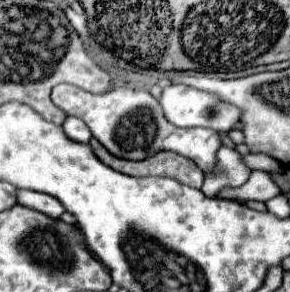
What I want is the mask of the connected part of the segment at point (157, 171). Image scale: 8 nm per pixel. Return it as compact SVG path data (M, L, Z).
M96 138L90 140L90 146L94 154L110 168L128 174L128 176L170 176L182 184L202 184L204 172L188 158L176 154L176 152L158 152L154 156L148 156L146 160L132 162L112 156Z

